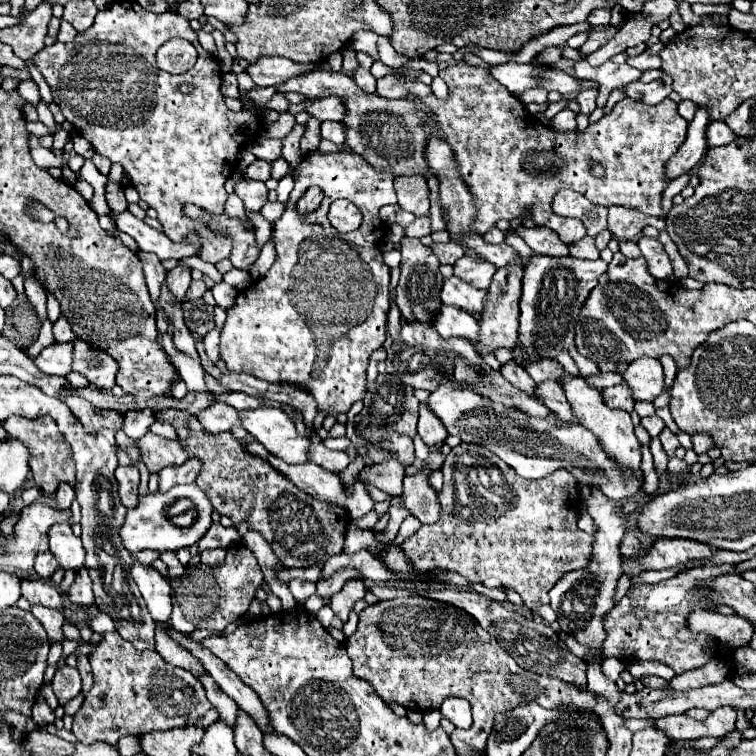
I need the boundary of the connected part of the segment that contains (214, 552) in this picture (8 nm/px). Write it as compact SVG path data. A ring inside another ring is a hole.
M211 549L211 551L203 551L203 553L201 553L201 563L217 567L217 565L221 565L221 563L225 561L225 553L227 553L225 549Z

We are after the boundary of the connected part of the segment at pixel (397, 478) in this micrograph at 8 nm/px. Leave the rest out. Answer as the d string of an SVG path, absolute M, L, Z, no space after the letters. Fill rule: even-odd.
M395 459L389 463L379 463L371 469L363 469L359 475L359 479L371 481L375 487L383 489L393 497L403 495L403 477L405 477L405 467Z

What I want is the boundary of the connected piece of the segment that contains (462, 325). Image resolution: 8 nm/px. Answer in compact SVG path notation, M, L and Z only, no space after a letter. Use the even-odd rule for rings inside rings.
M441 305L441 311L437 311L437 319L433 319L433 329L437 329L437 333L443 335L445 339L447 337L465 337L465 339L479 337L477 319L457 307Z

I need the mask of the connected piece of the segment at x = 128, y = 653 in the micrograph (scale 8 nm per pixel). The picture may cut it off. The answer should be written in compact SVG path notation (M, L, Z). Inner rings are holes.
M117 631L103 633L97 649L89 655L89 663L93 687L73 717L73 735L81 743L103 741L117 745L125 735L139 737L149 731L185 727L201 719L211 707L205 689L189 671L165 663L155 651L135 651Z

